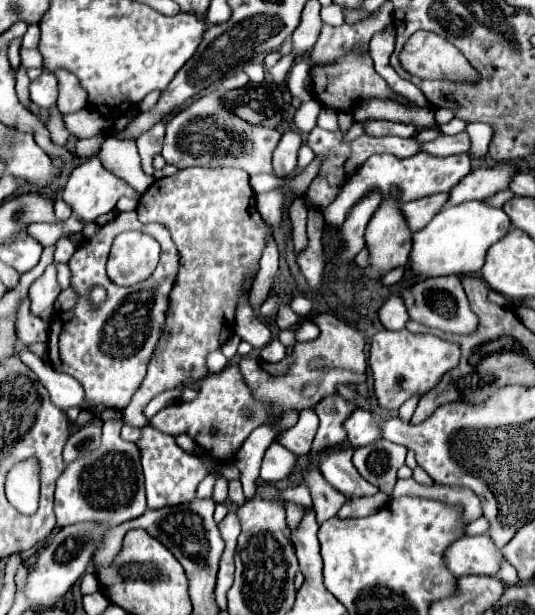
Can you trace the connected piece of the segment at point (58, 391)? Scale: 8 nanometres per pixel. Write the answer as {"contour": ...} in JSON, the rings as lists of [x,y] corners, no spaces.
{"contour":[[[23,348],[19,352],[19,358],[37,374],[39,382],[47,388],[49,396],[51,396],[51,402],[61,408],[61,410],[67,410],[71,406],[79,406],[83,404],[85,400],[85,392],[81,388],[81,384],[77,380],[73,380],[71,376],[65,376],[57,370],[53,370],[51,366],[45,366],[41,362],[41,356],[33,354],[29,348]]]}

